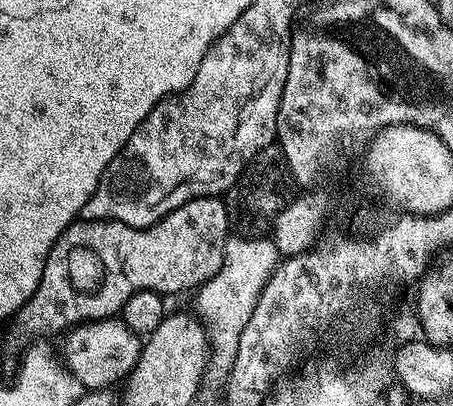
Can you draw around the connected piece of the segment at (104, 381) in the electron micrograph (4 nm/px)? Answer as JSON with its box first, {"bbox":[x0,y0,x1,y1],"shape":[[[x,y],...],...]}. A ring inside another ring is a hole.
{"bbox":[63,317,142,389],"shape":[[[120,317],[79,324],[71,328],[63,339],[63,366],[85,389],[108,389],[119,379],[120,382],[127,380],[136,367],[142,346],[141,336],[135,335]]]}

